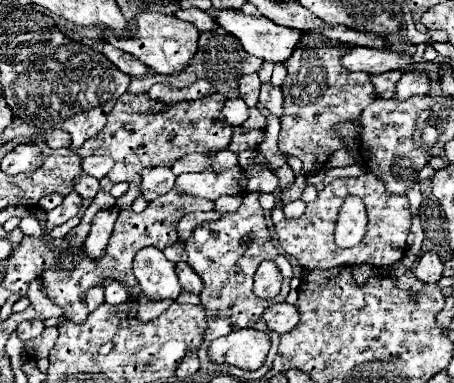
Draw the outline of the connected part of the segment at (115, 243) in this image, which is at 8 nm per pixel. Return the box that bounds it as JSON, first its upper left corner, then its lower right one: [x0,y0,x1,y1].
[40,192,214,322]

